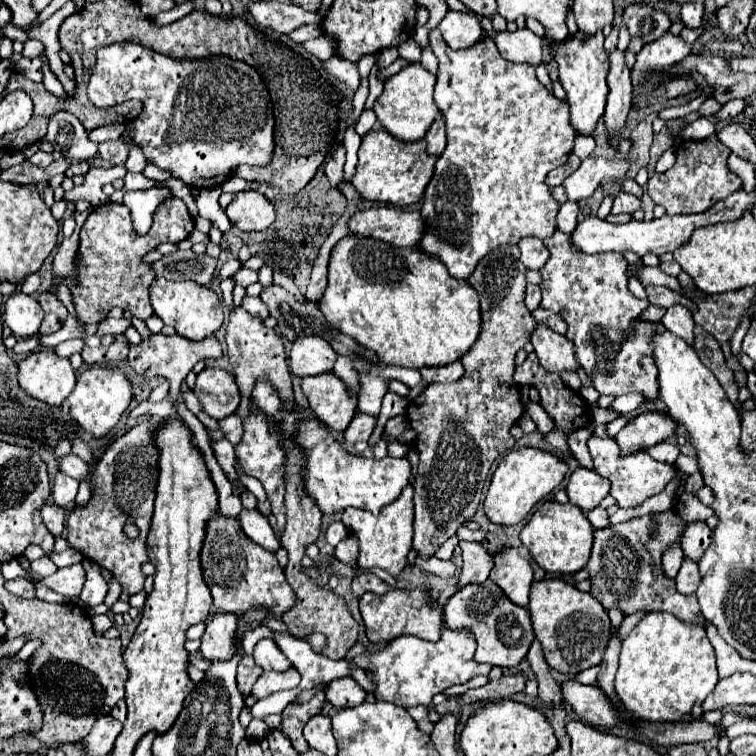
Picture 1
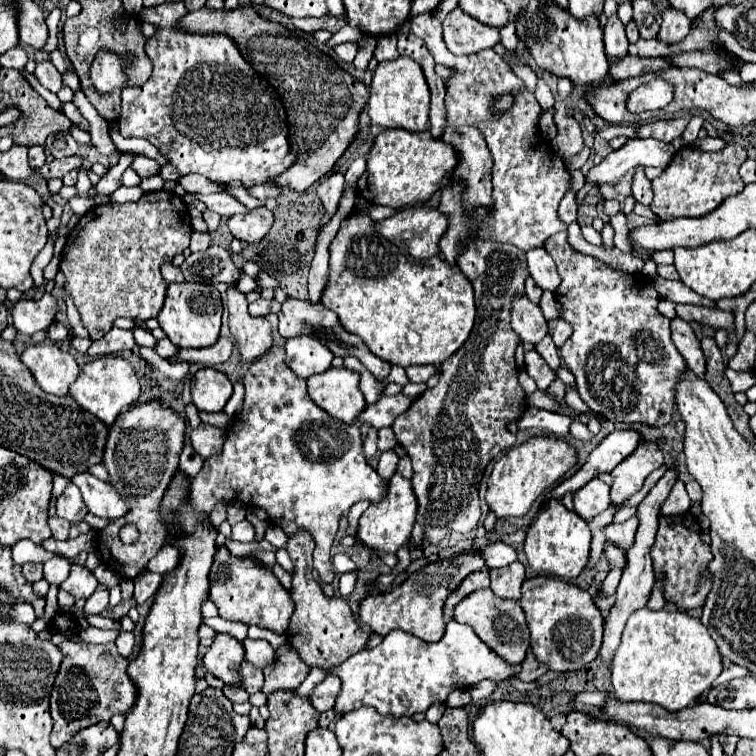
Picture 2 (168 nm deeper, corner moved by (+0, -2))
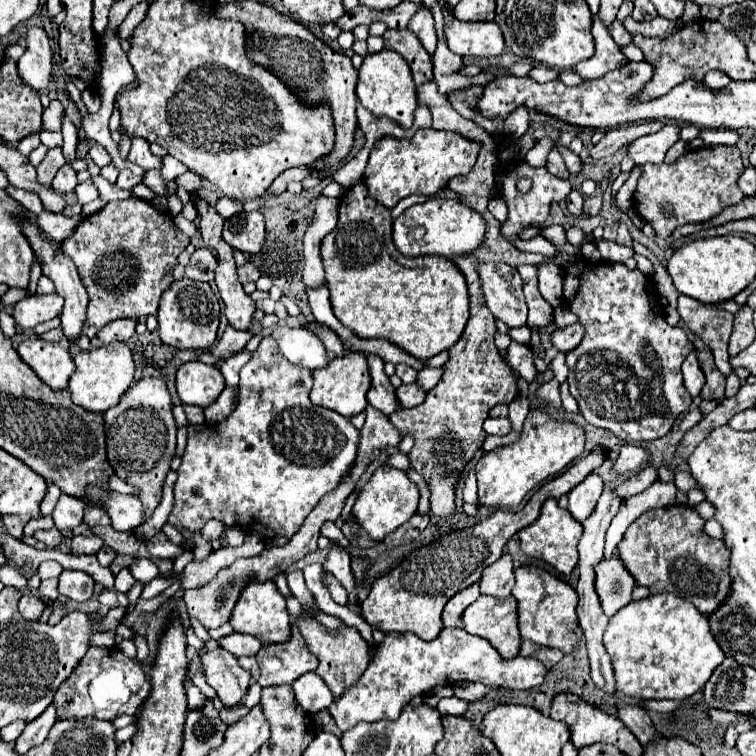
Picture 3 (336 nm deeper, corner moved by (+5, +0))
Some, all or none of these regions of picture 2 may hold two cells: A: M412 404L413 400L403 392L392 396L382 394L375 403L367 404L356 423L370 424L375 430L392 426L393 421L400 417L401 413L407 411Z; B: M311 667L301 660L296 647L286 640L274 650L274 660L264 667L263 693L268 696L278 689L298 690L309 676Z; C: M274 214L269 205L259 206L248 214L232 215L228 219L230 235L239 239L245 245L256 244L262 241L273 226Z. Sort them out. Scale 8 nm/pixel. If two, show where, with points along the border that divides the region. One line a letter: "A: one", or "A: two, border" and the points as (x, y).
A: one
B: one
C: one

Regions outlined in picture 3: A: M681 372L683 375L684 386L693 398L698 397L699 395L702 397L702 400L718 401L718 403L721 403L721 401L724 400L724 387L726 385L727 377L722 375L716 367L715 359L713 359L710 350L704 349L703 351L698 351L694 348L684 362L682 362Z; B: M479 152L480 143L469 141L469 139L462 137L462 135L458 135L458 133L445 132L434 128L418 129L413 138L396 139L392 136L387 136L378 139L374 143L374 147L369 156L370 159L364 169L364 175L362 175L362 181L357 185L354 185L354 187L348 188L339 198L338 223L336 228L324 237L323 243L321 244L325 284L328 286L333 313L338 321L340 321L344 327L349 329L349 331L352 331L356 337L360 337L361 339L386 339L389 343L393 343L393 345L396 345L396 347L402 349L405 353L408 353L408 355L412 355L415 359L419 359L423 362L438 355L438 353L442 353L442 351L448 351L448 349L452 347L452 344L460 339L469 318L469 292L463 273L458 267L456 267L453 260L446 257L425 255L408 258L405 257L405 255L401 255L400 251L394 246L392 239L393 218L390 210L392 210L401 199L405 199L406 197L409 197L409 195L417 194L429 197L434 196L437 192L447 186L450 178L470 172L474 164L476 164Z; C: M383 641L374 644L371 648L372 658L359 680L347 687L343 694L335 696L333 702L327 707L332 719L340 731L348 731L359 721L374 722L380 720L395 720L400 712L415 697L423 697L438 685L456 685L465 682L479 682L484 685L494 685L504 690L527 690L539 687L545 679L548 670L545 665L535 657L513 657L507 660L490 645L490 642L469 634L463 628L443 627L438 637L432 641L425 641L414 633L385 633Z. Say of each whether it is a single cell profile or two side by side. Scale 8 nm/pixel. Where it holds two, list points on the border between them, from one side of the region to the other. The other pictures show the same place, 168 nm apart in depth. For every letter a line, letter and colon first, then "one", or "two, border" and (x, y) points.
A: two, border (698, 351), (697, 363), (704, 375), (704, 383), (699, 395)
B: two, border (361, 181), (367, 192), (389, 210)
C: one

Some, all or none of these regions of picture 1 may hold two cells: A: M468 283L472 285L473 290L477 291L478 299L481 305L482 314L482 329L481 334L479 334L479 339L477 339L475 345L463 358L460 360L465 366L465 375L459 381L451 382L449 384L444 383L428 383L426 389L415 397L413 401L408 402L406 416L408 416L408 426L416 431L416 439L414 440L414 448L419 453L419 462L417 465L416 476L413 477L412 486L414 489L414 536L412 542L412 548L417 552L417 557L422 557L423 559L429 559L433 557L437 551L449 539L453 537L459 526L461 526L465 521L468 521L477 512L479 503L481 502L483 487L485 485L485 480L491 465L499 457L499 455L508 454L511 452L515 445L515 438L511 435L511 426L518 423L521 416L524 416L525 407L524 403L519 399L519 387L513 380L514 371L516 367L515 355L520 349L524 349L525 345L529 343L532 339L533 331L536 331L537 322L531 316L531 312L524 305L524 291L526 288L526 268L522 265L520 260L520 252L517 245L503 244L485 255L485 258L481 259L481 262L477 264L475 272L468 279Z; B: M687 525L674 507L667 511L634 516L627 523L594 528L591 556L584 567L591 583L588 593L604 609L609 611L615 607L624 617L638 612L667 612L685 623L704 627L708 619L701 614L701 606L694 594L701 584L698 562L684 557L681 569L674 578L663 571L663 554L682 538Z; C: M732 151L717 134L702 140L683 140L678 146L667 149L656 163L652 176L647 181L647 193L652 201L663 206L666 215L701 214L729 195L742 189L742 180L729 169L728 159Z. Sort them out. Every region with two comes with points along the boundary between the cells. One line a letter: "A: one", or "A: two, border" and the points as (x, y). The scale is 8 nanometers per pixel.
A: one
B: two, border (674, 578), (675, 587), (679, 592), (693, 594)
C: two, border (676, 146), (674, 151), (676, 158), (673, 164), (663, 172), (654, 172)

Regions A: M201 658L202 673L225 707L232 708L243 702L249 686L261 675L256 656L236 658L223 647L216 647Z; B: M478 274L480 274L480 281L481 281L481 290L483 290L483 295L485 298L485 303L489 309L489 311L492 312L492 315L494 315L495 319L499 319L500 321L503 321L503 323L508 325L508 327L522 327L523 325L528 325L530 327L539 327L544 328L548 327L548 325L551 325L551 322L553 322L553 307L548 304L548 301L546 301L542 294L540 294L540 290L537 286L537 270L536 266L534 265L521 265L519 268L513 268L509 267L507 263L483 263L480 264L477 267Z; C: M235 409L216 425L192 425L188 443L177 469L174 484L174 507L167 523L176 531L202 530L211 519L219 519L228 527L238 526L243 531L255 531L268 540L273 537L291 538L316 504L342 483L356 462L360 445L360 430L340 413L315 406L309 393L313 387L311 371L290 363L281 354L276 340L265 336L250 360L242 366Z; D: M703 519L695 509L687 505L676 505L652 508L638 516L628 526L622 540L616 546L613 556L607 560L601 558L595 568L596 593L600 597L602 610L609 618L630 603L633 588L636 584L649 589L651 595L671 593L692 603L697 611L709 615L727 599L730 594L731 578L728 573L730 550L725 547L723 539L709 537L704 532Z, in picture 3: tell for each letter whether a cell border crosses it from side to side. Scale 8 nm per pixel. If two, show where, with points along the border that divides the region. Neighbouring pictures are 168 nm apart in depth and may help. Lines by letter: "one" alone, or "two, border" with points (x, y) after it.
A: two, border (238, 658), (237, 662), (249, 672), (252, 681)
B: two, border (517, 268), (527, 307), (527, 323)
C: one
D: two, border (616, 551), (617, 557), (629, 572), (635, 584)

